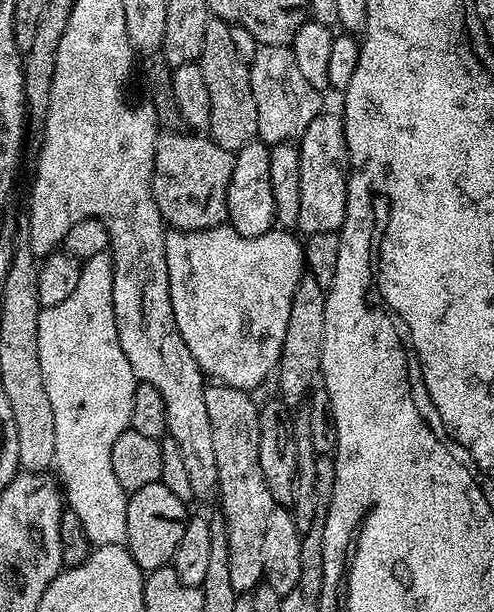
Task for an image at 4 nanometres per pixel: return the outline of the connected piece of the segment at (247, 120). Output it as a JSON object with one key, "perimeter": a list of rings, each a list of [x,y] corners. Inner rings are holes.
{"perimeter":[[[211,19],[208,31],[204,31],[204,51],[197,62],[204,71],[204,83],[208,87],[208,99],[212,103],[212,115],[208,136],[220,147],[237,151],[258,136],[256,99],[252,99],[250,66],[232,43],[232,31],[225,21]]]}

